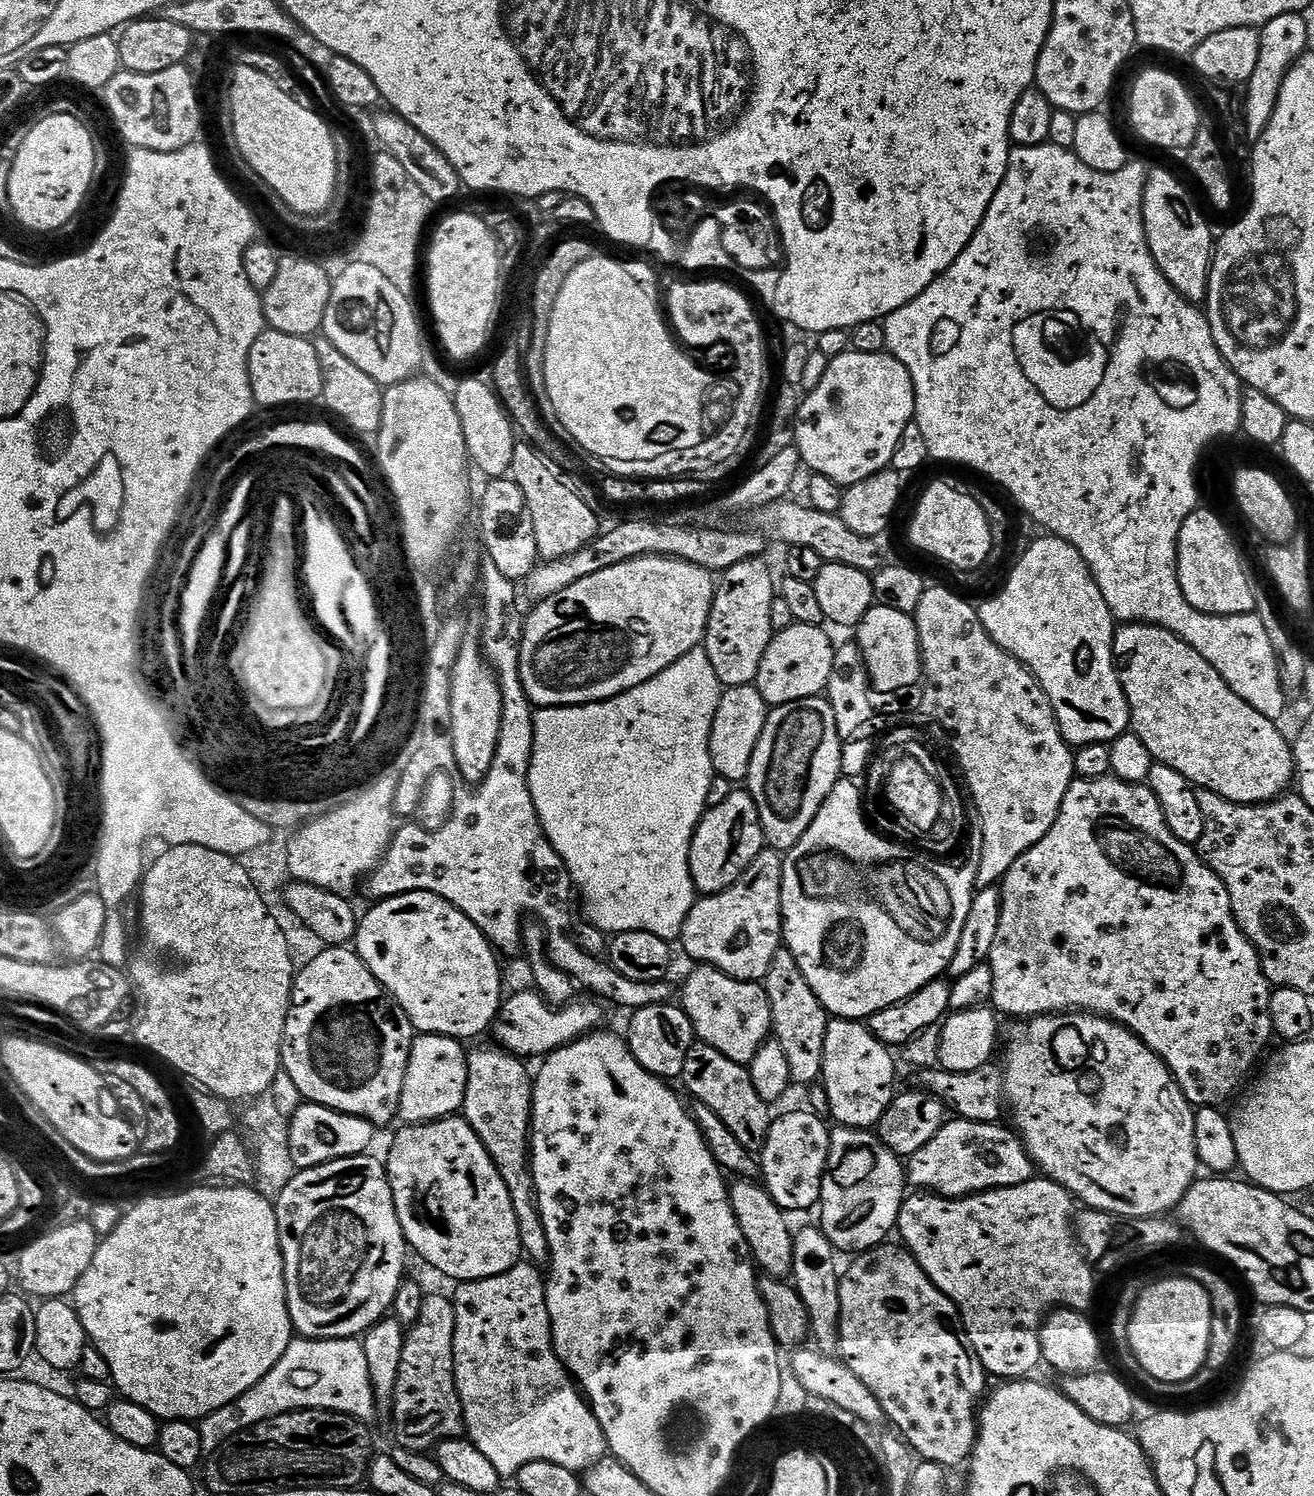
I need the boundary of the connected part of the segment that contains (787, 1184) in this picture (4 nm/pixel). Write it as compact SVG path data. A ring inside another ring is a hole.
M788 1112L785 1116L777 1115L773 1119L766 1142L758 1153L759 1175L776 1205L784 1209L785 1213L804 1212L807 1208L815 1209L819 1205L831 1137L829 1125L824 1125L812 1112Z

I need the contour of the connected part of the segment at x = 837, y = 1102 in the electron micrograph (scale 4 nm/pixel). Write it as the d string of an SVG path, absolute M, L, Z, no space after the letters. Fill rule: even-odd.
M829 1019L822 1085L824 1084L824 1092L828 1095L828 1108L839 1127L872 1130L879 1125L882 1114L891 1106L893 1095L897 1091L898 1060L895 1055L892 1057L892 1052L889 1045L883 1044L869 1030L867 1023Z

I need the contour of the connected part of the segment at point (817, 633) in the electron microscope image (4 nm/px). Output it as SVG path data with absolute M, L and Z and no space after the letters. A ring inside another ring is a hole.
M792 623L788 629L784 629L773 635L770 646L762 658L762 666L758 666L758 678L754 685L768 705L775 706L777 704L798 702L802 698L819 696L827 689L828 679L834 666L836 648L834 647L834 643L832 644L831 638L824 631L823 627Z

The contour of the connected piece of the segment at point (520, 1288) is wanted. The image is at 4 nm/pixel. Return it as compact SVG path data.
M528 1262L515 1264L506 1274L498 1274L494 1278L485 1280L470 1280L459 1285L460 1288L454 1295L456 1306L456 1329L454 1330L454 1374L458 1394L464 1411L464 1426L467 1439L471 1440L490 1462L494 1462L494 1470L498 1470L501 1478L515 1477L522 1470L522 1466L530 1466L530 1462L554 1462L558 1466L566 1466L566 1470L577 1474L583 1474L589 1468L593 1468L599 1460L609 1455L608 1443L604 1437L602 1426L598 1418L588 1407L587 1399L582 1395L577 1383L573 1380L568 1369L558 1358L556 1347L552 1341L552 1323L550 1322L550 1310L546 1302L546 1280L541 1269Z

